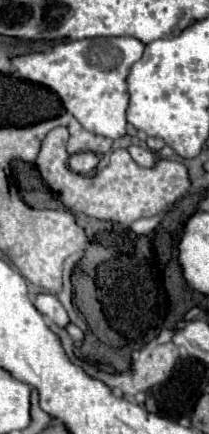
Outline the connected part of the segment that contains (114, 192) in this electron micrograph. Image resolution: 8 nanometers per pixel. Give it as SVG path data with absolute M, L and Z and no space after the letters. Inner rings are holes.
M56 127L44 139L40 153L34 165L40 171L42 181L56 195L56 199L74 213L84 213L94 219L112 221L124 227L130 227L140 217L160 215L166 207L170 207L176 199L186 195L192 189L188 167L180 161L170 161L156 157L152 167L140 167L134 163L126 149L116 149L110 153L110 163L104 169L98 169L94 175L78 175L68 169L68 129ZM144 169L144 171L136 171Z

